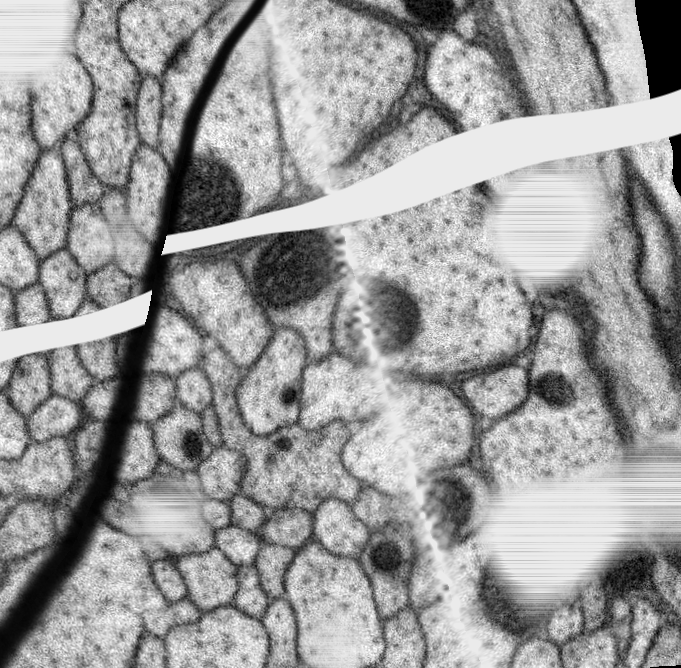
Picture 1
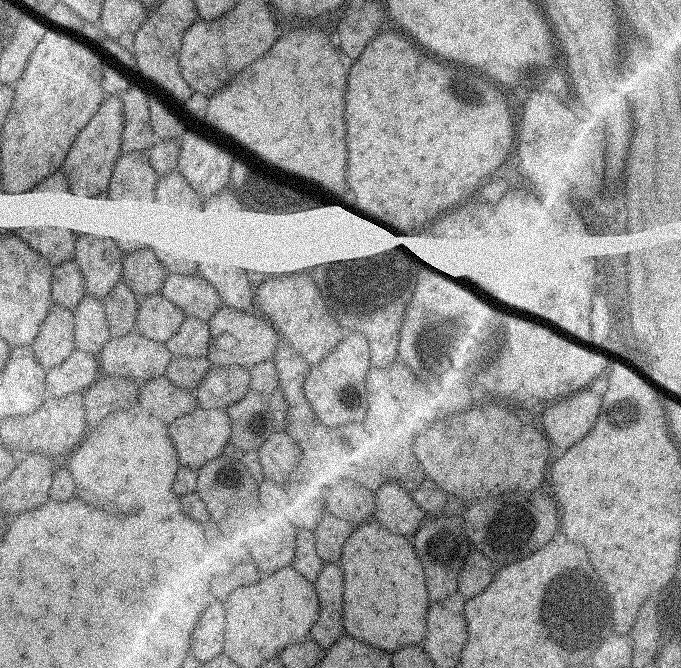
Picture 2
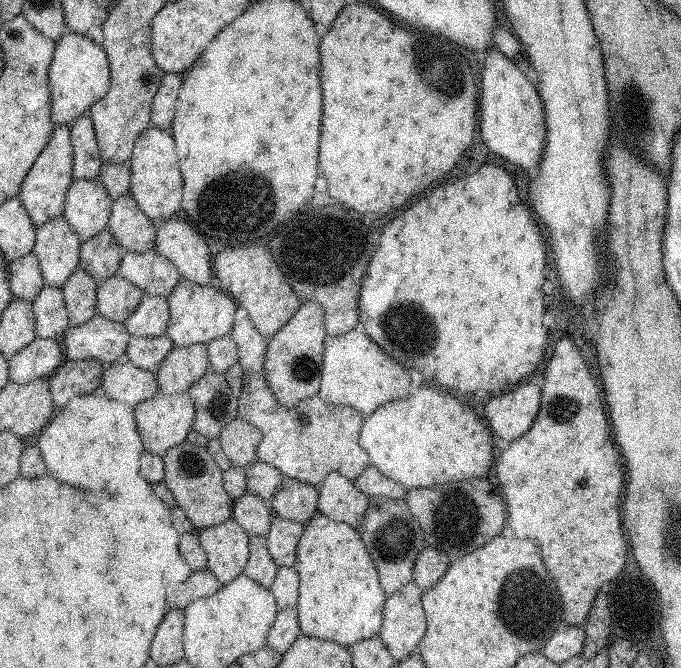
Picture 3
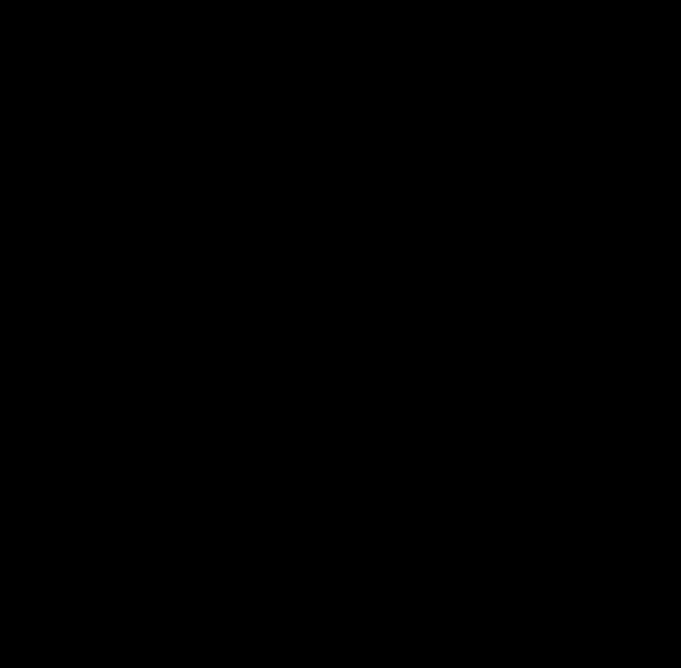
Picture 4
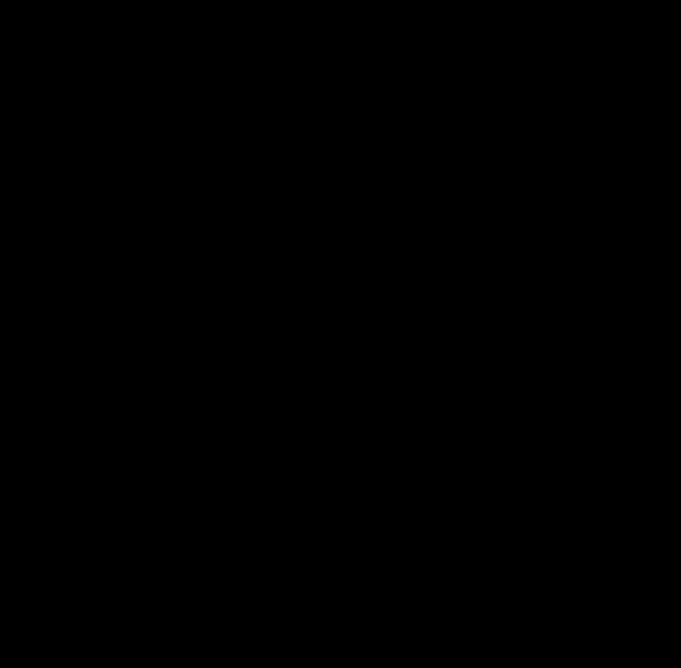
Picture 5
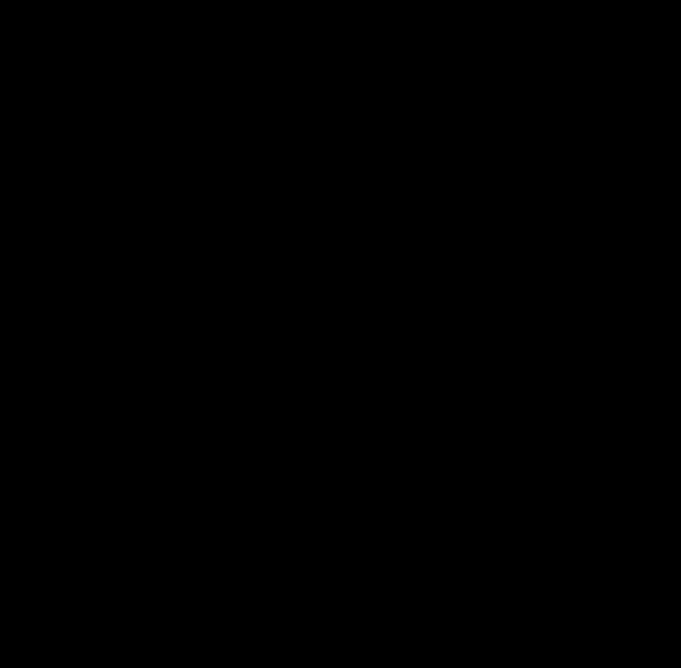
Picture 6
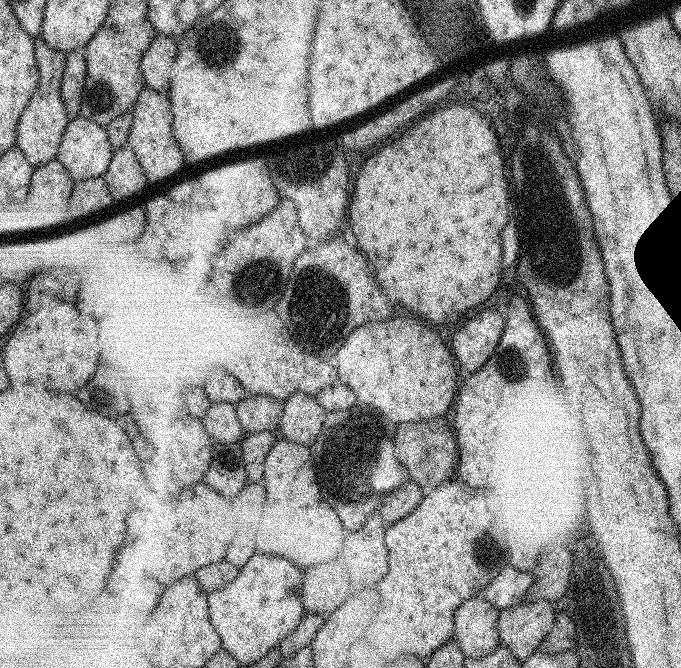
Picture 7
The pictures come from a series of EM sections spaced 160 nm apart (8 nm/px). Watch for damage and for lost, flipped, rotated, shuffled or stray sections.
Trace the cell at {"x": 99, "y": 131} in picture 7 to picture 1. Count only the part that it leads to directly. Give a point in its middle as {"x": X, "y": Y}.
{"x": 91, "y": 242}

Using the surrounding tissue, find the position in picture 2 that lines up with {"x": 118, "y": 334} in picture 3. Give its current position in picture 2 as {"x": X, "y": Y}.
{"x": 153, "y": 346}

